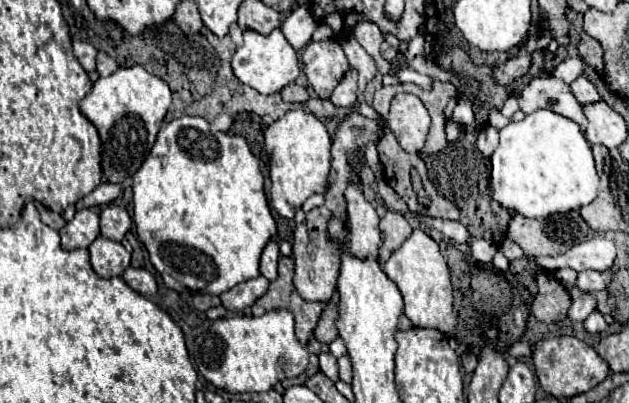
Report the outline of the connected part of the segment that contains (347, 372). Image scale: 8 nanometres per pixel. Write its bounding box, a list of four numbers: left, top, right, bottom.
[338,355,352,383]

